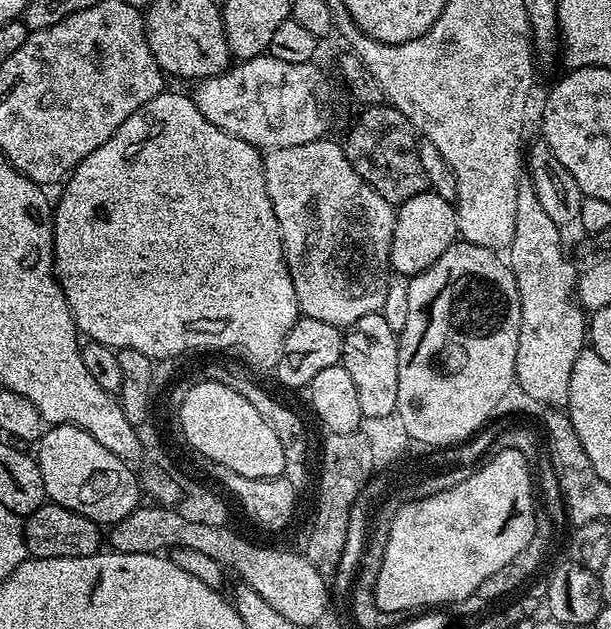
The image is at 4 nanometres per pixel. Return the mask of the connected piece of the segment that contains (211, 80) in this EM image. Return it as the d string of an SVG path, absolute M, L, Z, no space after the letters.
M267 55L250 57L233 64L223 73L207 77L205 81L195 82L190 96L193 103L202 111L214 127L226 130L230 135L250 143L261 151L281 149L282 147L298 147L302 143L321 140L328 129L328 120L332 113L328 110L328 81L319 69L319 64L282 63L282 59L274 59Z

